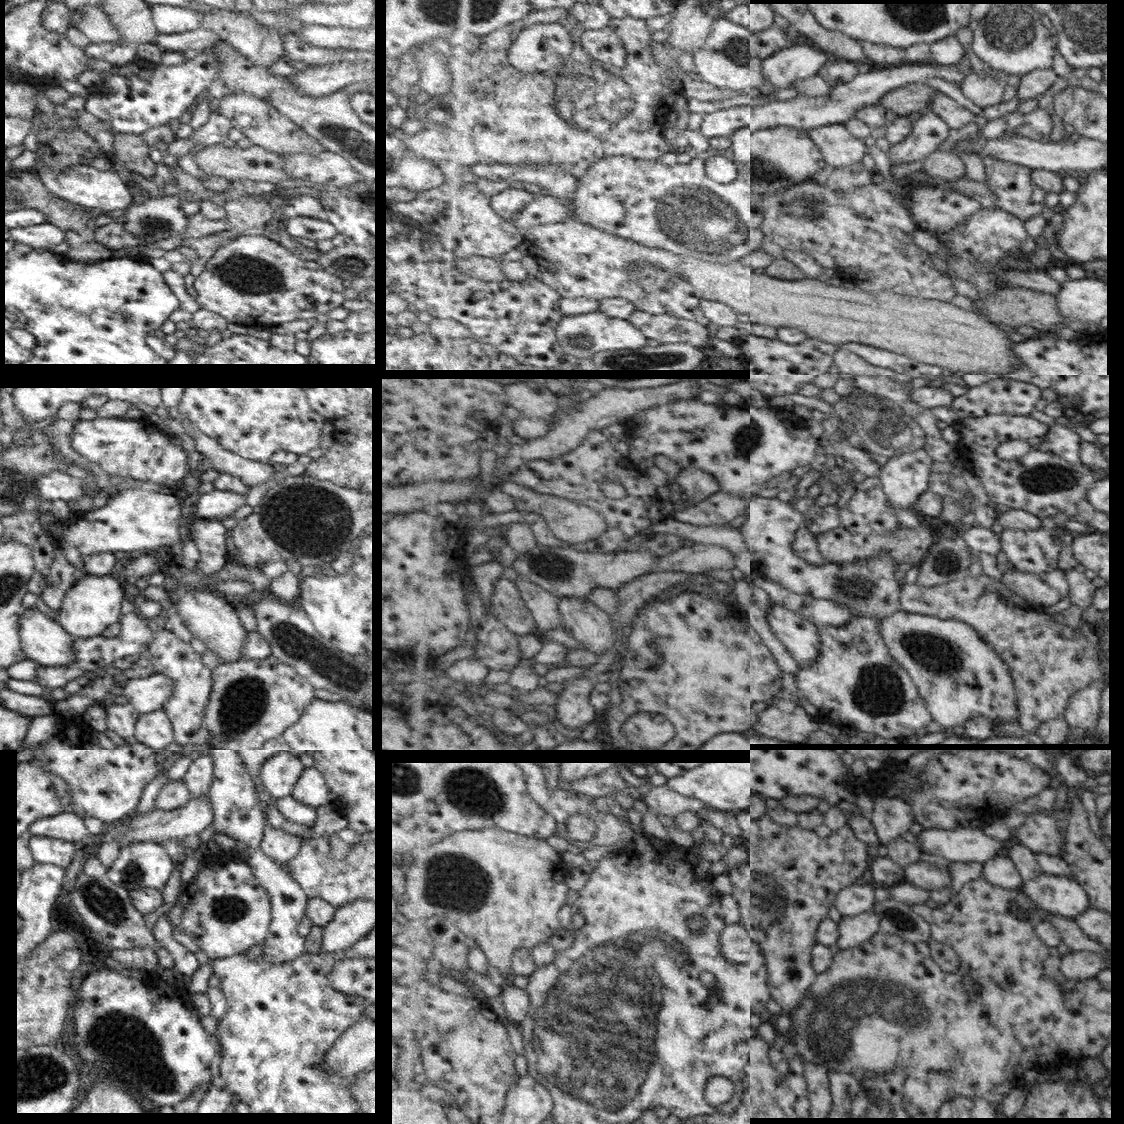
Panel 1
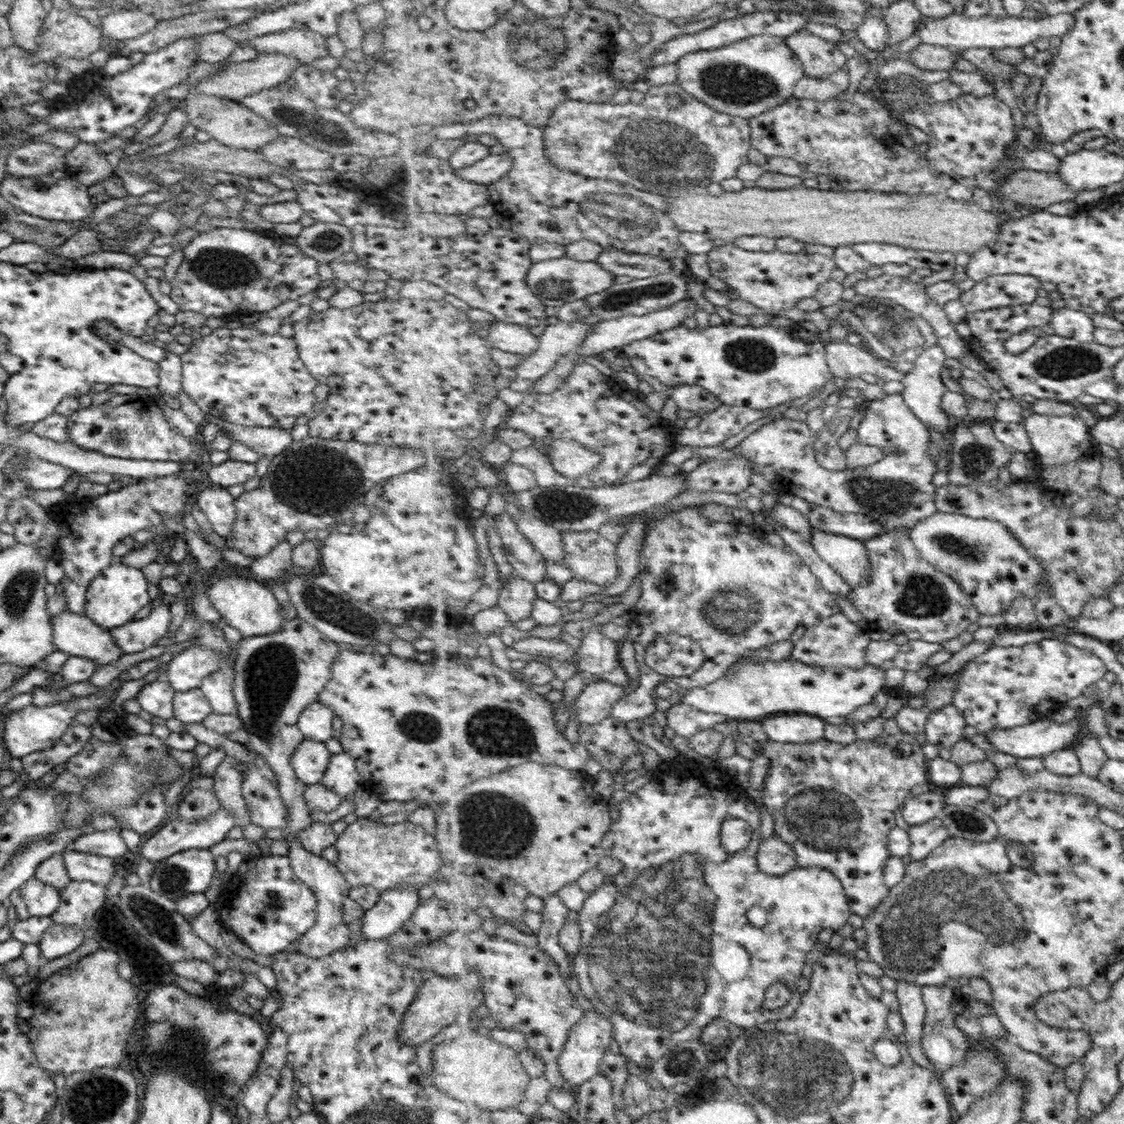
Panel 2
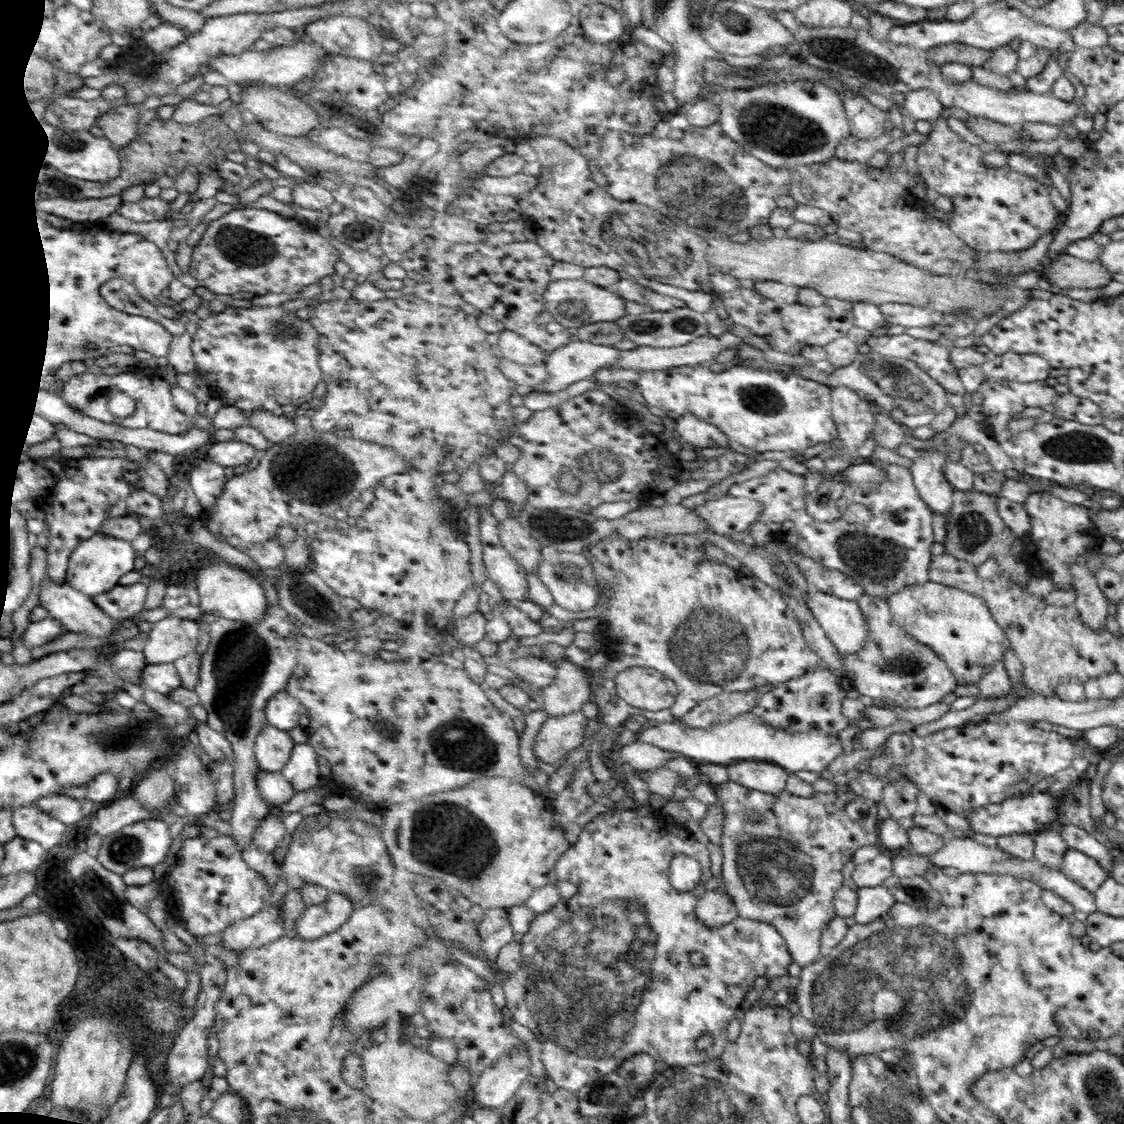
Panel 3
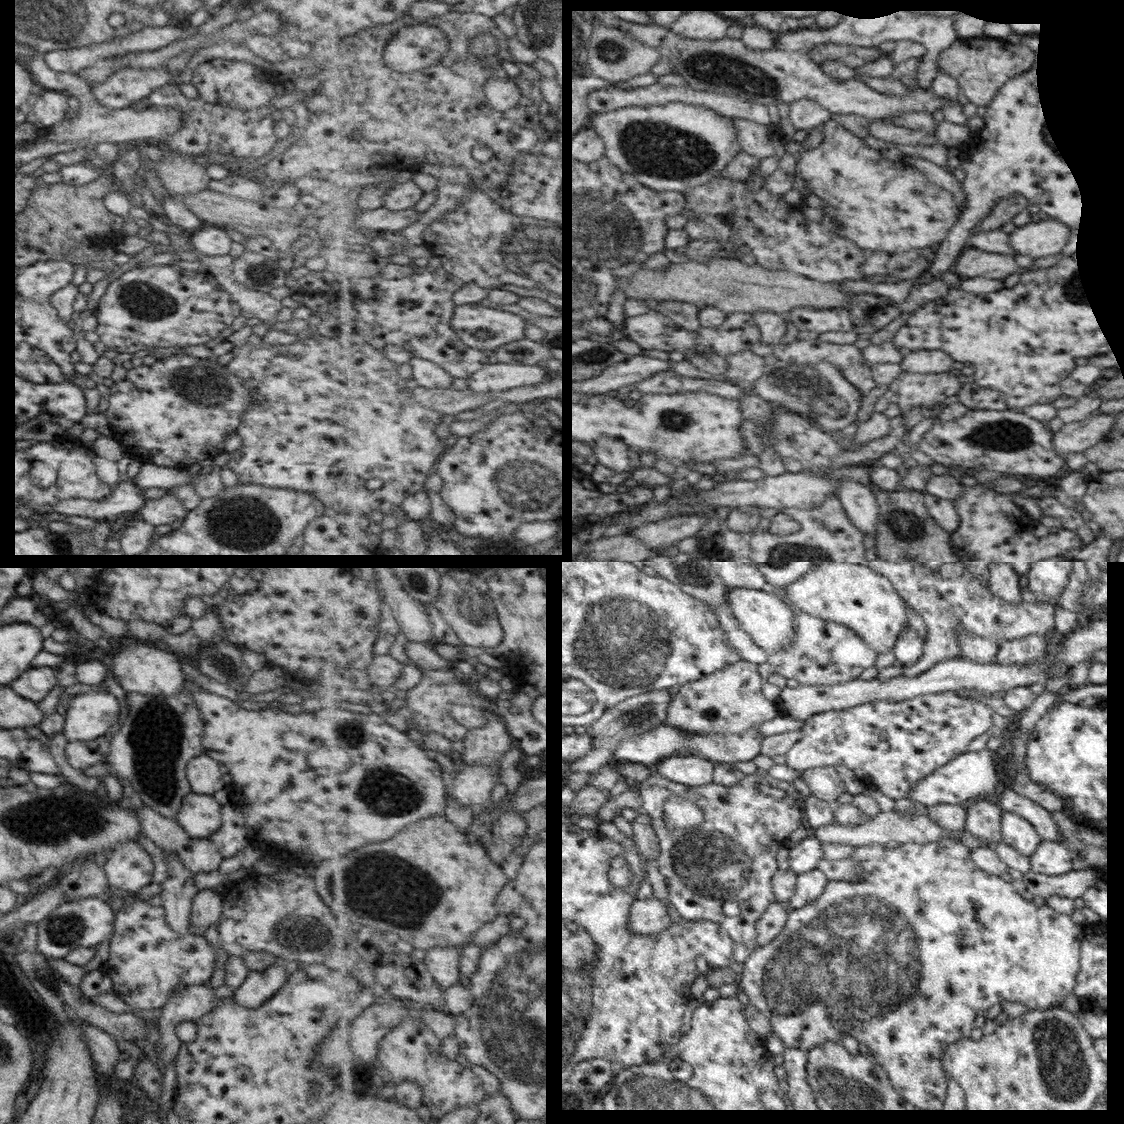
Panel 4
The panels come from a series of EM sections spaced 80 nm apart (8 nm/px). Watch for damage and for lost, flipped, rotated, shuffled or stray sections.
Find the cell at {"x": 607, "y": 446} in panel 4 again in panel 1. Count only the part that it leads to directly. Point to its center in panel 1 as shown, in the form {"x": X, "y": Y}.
{"x": 697, "y": 485}

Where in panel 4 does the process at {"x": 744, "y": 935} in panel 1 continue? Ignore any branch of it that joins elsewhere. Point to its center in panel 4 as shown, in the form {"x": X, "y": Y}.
{"x": 650, "y": 916}

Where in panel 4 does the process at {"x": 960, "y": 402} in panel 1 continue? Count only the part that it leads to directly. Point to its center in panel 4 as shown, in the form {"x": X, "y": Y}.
{"x": 927, "y": 362}

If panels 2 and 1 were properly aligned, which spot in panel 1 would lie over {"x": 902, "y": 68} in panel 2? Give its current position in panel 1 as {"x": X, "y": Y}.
{"x": 925, "y": 175}

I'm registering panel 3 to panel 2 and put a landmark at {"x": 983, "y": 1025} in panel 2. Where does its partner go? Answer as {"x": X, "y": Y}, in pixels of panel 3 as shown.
{"x": 906, "y": 1094}

